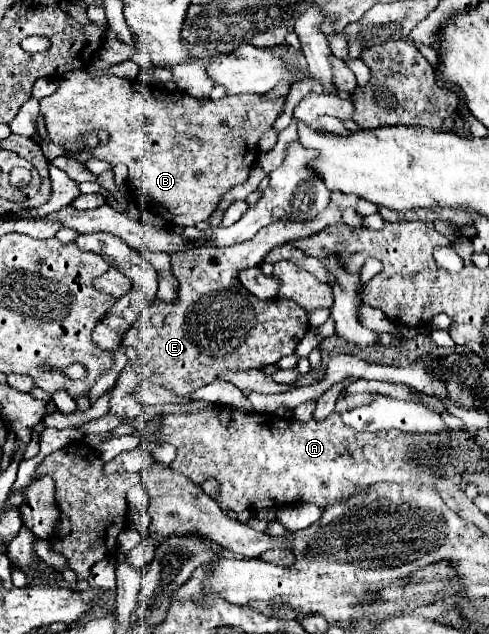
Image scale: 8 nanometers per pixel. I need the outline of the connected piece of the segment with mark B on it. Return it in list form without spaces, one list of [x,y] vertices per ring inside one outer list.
[[[83,69],[69,71],[65,77],[59,79],[59,89],[49,97],[41,99],[41,113],[47,121],[47,135],[53,143],[75,149],[77,135],[85,137],[87,131],[107,131],[109,143],[97,145],[91,153],[101,161],[107,163],[123,163],[129,169],[129,181],[137,189],[137,201],[155,205],[159,215],[169,225],[197,225],[207,221],[211,213],[219,207],[215,199],[221,203],[223,195],[239,185],[245,183],[249,177],[251,167],[258,158],[258,142],[267,129],[273,127],[275,119],[285,109],[285,97],[269,99],[267,95],[233,95],[223,99],[195,99],[187,93],[149,93],[149,91],[135,91],[129,79],[115,77],[115,75],[101,75],[91,79]]]

